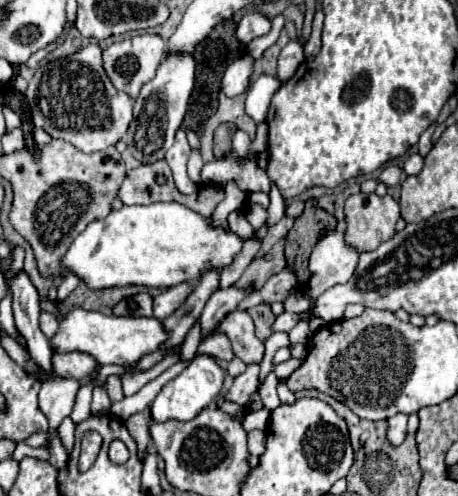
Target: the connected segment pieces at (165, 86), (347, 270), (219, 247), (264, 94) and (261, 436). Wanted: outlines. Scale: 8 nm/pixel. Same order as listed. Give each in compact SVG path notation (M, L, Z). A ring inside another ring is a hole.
M172 54L172 56L166 56L164 60L162 60L162 64L158 66L158 72L156 72L156 76L150 80L150 82L146 82L144 86L142 86L142 90L140 90L140 96L136 98L136 106L134 106L134 122L130 124L130 128L128 128L128 134L126 134L126 144L128 144L128 150L132 152L132 156L138 160L138 162L142 162L142 164L152 164L152 162L158 162L158 160L162 160L164 158L164 154L166 154L166 150L172 146L172 142L174 142L174 134L176 134L176 130L180 128L180 124L182 124L182 120L184 120L184 114L186 114L186 108L188 108L188 100L190 100L190 94L192 94L192 90L194 90L194 82L196 82L196 68L194 68L194 60L192 60L192 56L184 56L184 54ZM148 98L160 98L162 100L162 104L164 104L164 116L162 116L162 130L164 130L164 142L162 142L162 146L156 150L156 152L152 152L152 154L144 154L142 150L138 150L136 148L136 144L134 144L134 132L136 132L136 126L138 126L138 116L142 114L142 110L144 110L144 104L146 104L146 100Z
M328 232L312 250L308 294L322 294L336 284L352 278L358 264L358 252L344 242L344 232Z
M158 202L148 206L122 206L106 218L90 222L80 232L60 260L62 268L76 274L90 290L114 286L172 288L180 282L196 282L210 268L222 270L242 250L242 240L234 232L212 228L212 220L202 218L178 202Z
M262 74L248 90L246 96L246 114L256 122L264 122L266 114L268 114L268 106L270 100L274 96L274 92L280 88L280 80L276 76L266 76Z
M252 430L248 434L248 452L252 456L260 456L264 452L264 444L266 444L266 434L262 430Z

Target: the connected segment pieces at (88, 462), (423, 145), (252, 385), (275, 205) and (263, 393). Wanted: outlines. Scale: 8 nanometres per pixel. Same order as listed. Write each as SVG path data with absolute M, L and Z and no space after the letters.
M96 431L85 433L81 442L81 453L79 457L79 470L85 472L95 462L102 446L102 437Z
M432 124L422 136L420 136L420 142L418 142L418 154L420 156L426 156L430 150L432 150L432 142L430 142L430 136L432 136L432 132L434 132L434 128L436 128L436 124Z
M250 364L248 368L246 368L246 372L244 374L240 374L236 380L234 380L234 384L232 384L232 388L226 392L226 400L230 400L230 402L236 402L236 404L246 404L248 402L248 398L254 394L258 390L258 364Z
M272 184L270 190L270 206L268 206L268 228L272 228L284 216L284 198L280 196L278 188Z
M270 372L268 378L264 380L264 384L262 384L260 390L258 390L258 394L260 394L260 398L262 398L262 402L264 402L264 406L266 406L268 410L274 410L274 408L280 404L280 398L278 398L278 394L276 394L276 382L278 382L276 374Z

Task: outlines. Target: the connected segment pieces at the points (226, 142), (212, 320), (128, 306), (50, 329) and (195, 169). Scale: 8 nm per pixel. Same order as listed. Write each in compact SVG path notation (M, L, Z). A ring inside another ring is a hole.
M220 124L220 126L218 126L218 130L216 130L216 134L214 134L214 156L216 156L218 160L228 154L232 132L234 132L234 130L230 128L230 124Z
M234 286L216 290L216 292L210 296L210 300L206 302L206 308L204 308L202 316L200 316L202 336L210 334L210 332L214 330L214 326L224 318L224 314L232 312L232 310L238 306L238 302L240 302L244 296L248 296L248 294L250 294L248 290L240 290L240 288L234 288Z
M136 294L134 298L122 300L114 308L116 316L152 316L152 296Z
M42 312L40 314L40 330L42 330L42 334L46 338L52 338L56 334L56 330L58 330L58 318L54 314L50 314L50 312Z
M192 150L190 152L190 160L188 160L188 176L200 184L200 170L202 170L204 162L202 162L202 156L200 156L200 150Z

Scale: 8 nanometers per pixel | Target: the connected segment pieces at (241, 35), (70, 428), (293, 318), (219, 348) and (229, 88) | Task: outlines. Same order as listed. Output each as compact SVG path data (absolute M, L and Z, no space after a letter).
M246 12L236 29L236 36L243 44L252 42L258 36L264 36L270 32L270 20L256 14L256 12Z
M70 418L62 420L62 424L58 426L58 436L60 436L60 442L66 448L66 452L72 452L72 446L74 446L74 422Z
M284 312L284 314L280 314L274 320L274 330L276 332L290 332L300 320L306 320L306 314L290 314L290 312Z
M222 332L206 338L206 340L198 346L194 358L200 356L200 354L208 354L208 356L212 356L212 358L222 358L222 360L230 360L230 358L234 356L232 346L230 346L230 340L228 340L228 336L222 334Z
M244 56L244 58L232 62L232 64L226 68L224 76L222 76L220 90L222 90L226 96L230 96L230 98L234 98L234 96L246 92L248 86L250 86L252 68L254 68L254 60L252 60L250 56Z

